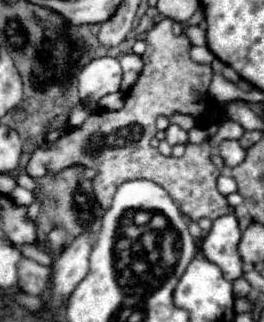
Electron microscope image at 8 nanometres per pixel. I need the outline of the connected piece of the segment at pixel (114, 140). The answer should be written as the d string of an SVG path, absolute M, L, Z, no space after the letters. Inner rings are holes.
M163 18L157 22L157 34L153 42L153 28L147 32L147 50L143 54L143 70L139 74L139 80L125 96L125 106L117 112L95 112L89 116L77 130L71 134L61 136L57 142L39 146L27 164L27 174L31 178L39 178L45 172L61 170L67 166L83 164L87 168L97 168L99 174L93 180L95 198L103 208L109 208L113 202L113 194L123 182L143 178L159 184L167 190L167 194L177 202L179 210L189 216L191 220L199 218L219 218L231 212L227 206L227 200L217 190L217 178L221 172L211 162L209 156L209 144L187 144L185 154L181 158L173 156L161 156L157 148L153 148L149 142L155 136L155 118L157 116L171 116L175 112L183 112L199 120L201 124L211 120L215 116L215 110L211 110L211 102L207 98L207 88L211 82L211 66L197 64L189 58L191 44L181 36L173 36L171 18ZM193 92L201 92L203 98L197 98Z

